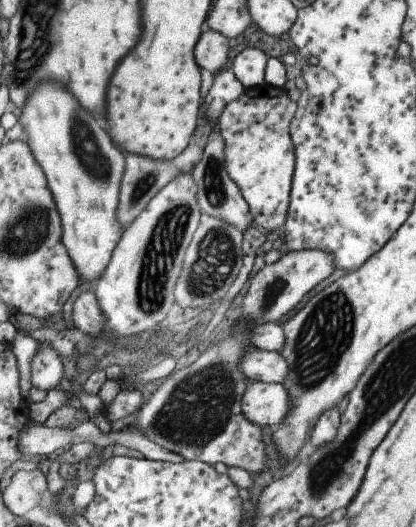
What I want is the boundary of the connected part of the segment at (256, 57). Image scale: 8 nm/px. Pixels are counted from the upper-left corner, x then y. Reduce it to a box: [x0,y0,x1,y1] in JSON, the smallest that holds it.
[232,47,267,89]

